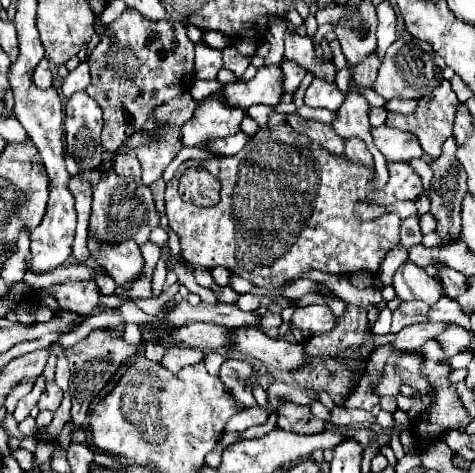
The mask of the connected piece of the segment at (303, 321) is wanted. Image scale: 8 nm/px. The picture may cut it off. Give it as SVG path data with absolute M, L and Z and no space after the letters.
M305 306L293 312L291 332L301 330L311 334L321 334L321 332L329 332L333 328L333 322L335 316L329 306Z

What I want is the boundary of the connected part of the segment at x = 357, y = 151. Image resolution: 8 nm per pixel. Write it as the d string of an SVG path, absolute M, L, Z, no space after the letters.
M349 138L345 140L345 156L355 162L355 164L361 164L365 168L373 168L373 154L367 150L365 142L359 140L359 138Z

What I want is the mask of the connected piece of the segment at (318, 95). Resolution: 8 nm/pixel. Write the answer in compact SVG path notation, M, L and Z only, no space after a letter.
M317 78L309 84L305 92L305 104L311 108L327 108L335 112L343 100L345 96L339 92L337 86L329 86L327 82L317 82Z

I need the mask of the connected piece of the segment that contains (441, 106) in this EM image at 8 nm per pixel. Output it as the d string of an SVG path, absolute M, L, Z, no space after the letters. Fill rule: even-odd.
M443 80L441 86L437 90L433 90L433 94L425 96L419 100L417 108L413 114L395 114L395 112L389 112L387 116L387 126L391 128L399 128L399 130L405 130L405 132L411 132L419 138L421 142L421 148L425 150L425 154L429 154L431 158L437 158L437 154L441 154L441 146L443 142L453 134L453 120L455 120L455 112L459 108L459 100L451 88L451 82L449 80Z

